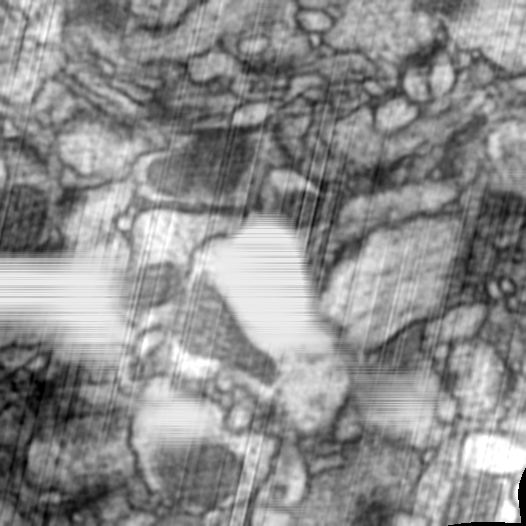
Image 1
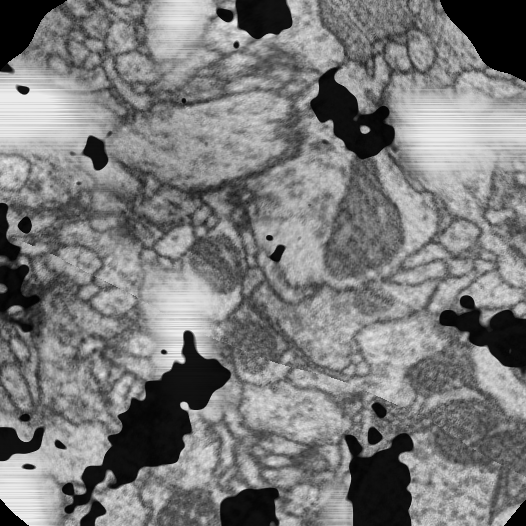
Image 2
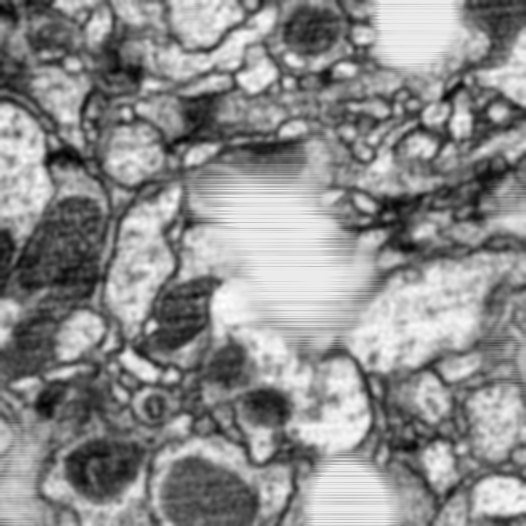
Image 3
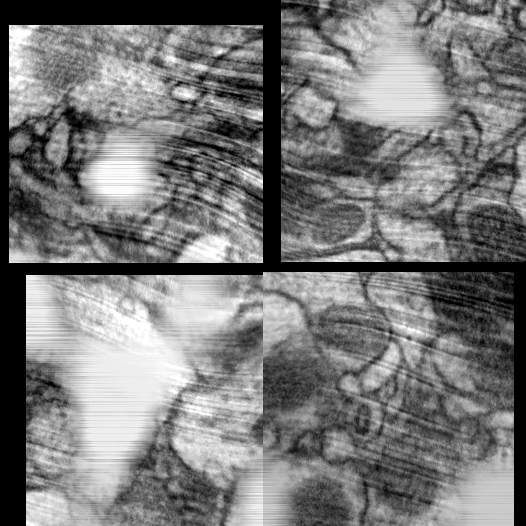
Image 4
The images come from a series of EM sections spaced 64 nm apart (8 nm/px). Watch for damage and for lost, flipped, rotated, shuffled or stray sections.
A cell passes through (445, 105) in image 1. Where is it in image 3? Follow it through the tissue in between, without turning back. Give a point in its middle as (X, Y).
(446, 160)

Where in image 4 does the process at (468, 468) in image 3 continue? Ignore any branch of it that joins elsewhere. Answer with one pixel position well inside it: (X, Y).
(68, 481)

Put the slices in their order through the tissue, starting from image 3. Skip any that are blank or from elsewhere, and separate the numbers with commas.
3, 4, 1, 2

